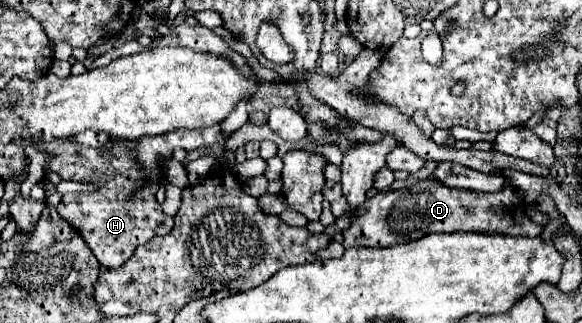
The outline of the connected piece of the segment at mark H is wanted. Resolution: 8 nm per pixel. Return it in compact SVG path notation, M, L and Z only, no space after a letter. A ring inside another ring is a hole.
M213 125L213 127L205 127L205 129L173 129L173 131L169 131L161 137L143 137L135 151L121 151L117 155L113 151L99 153L99 149L87 147L87 145L77 147L77 143L69 143L67 139L41 143L41 145L35 145L35 149L49 157L49 161L45 163L44 168L57 173L61 179L81 181L81 183L95 183L95 185L101 187L95 193L63 195L61 203L57 205L57 211L65 221L69 221L83 235L83 239L87 241L87 245L91 247L91 251L95 253L99 263L107 269L115 269L115 267L123 265L139 245L153 239L155 235L169 235L171 229L173 229L173 217L165 215L161 205L155 199L155 193L159 189L159 181L165 175L165 159L171 157L173 149L183 147L189 153L189 151L199 149L199 147L211 147L219 141L221 141L221 125Z

